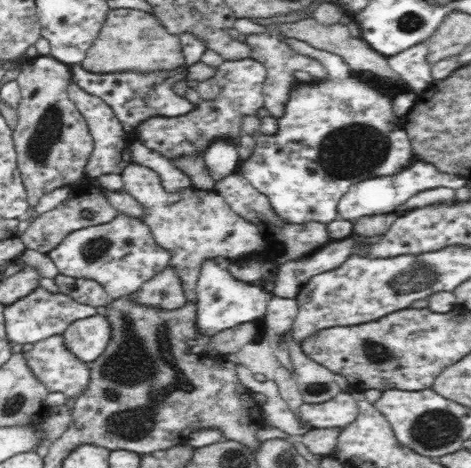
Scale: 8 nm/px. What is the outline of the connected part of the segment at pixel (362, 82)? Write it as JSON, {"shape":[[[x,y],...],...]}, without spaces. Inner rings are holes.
{"shape":[[[289,38],[287,40],[293,50],[298,54],[305,54],[309,56],[315,53],[317,59],[326,66],[326,72],[328,72],[328,78],[314,78],[312,82],[298,82],[293,84],[293,89],[290,90],[289,99],[287,100],[285,111],[280,118],[274,118],[272,116],[263,118],[261,120],[261,132],[255,137],[257,146],[254,152],[245,161],[242,161],[238,171],[241,172],[250,184],[257,188],[262,194],[268,197],[274,213],[286,223],[307,223],[307,222],[321,222],[328,224],[332,220],[338,219],[337,204],[342,198],[343,194],[348,192],[349,188],[356,184],[357,182],[362,182],[363,180],[376,177],[394,176],[398,174],[401,170],[404,170],[407,166],[410,166],[412,162],[415,161],[416,156],[413,153],[413,149],[410,146],[410,137],[404,130],[402,130],[401,123],[396,126],[397,120],[394,114],[394,90],[390,90],[390,86],[382,86],[382,82],[378,82],[378,78],[366,78],[366,74],[350,74],[350,68],[348,68],[348,63],[344,62],[341,56],[336,56],[336,54],[328,54],[328,52],[320,52],[310,50],[308,43]]]}

